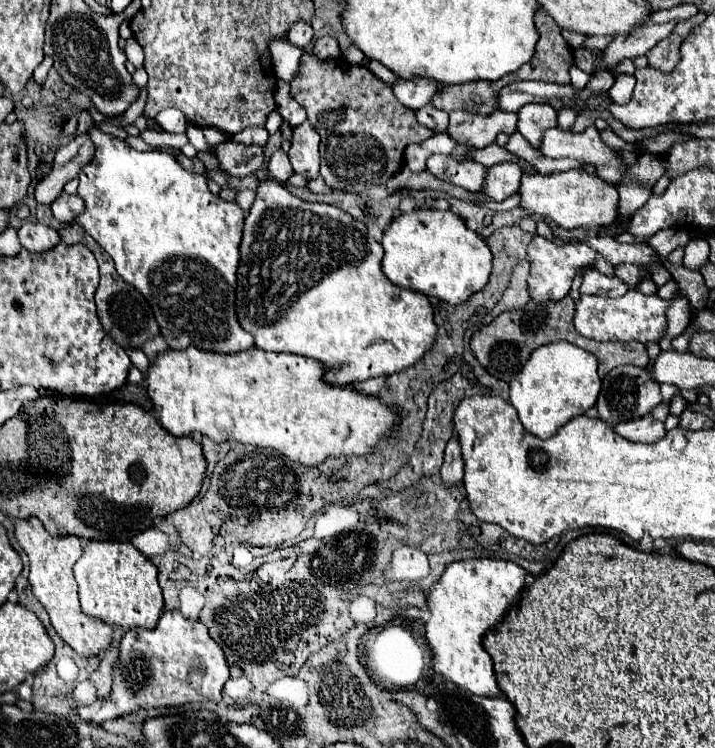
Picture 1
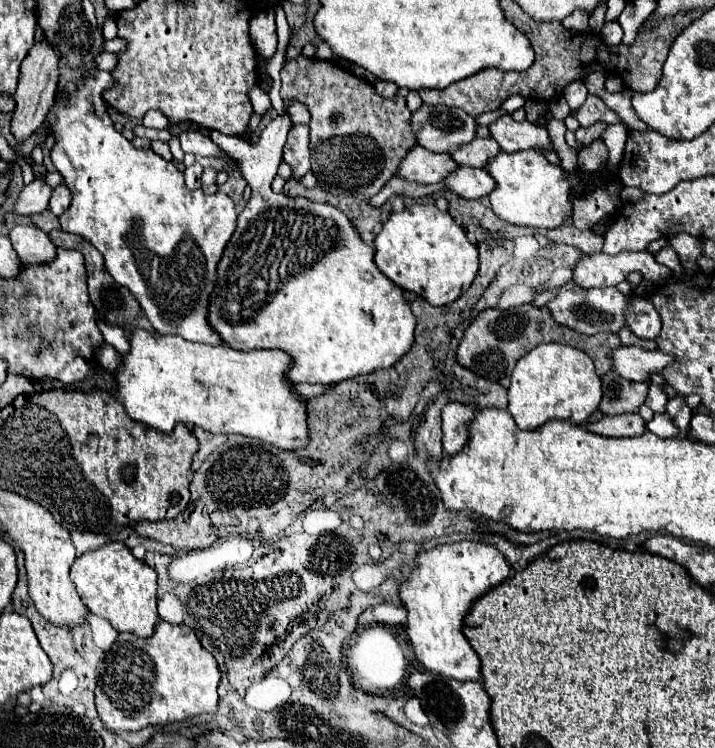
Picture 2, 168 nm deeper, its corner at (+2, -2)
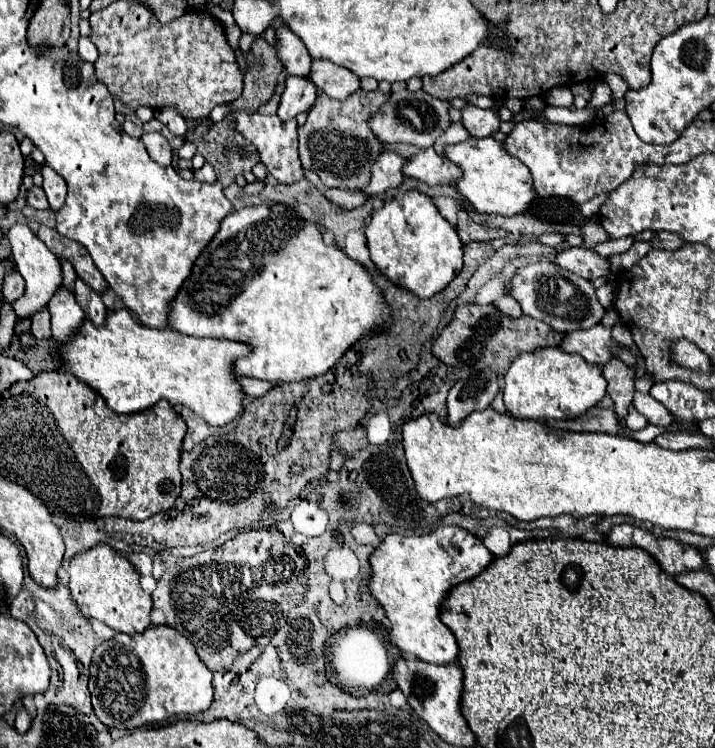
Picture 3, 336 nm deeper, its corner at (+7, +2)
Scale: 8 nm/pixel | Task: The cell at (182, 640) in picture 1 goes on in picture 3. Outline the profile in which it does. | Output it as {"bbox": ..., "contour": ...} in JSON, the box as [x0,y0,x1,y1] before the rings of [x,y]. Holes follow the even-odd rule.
{"bbox":[89,625,213,731],"contour":[[[151,625],[141,635],[115,633],[111,639],[103,641],[95,649],[89,665],[89,691],[91,691],[93,711],[97,719],[105,723],[109,729],[115,727],[115,729],[131,731],[143,727],[145,723],[165,721],[173,715],[181,715],[181,713],[193,715],[205,711],[213,703],[211,679],[213,673],[197,655],[195,645],[169,625]]]}

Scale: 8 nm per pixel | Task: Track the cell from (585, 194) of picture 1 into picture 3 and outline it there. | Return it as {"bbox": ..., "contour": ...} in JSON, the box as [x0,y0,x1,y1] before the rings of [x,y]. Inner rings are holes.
{"bbox":[445,137,537,217],"contour":[[[471,137],[463,143],[449,145],[445,153],[447,153],[447,159],[451,159],[463,169],[463,179],[459,181],[457,189],[481,213],[513,217],[527,211],[533,199],[537,197],[529,169],[517,157],[509,155],[503,143],[499,143],[493,137],[485,137],[485,139]]]}

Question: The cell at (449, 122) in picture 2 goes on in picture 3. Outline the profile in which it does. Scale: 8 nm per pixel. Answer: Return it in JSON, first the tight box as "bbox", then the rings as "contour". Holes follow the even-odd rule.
{"bbox":[371,89,451,149],"contour":[[[403,89],[403,91],[391,93],[391,99],[371,119],[371,129],[387,145],[411,143],[411,145],[417,145],[421,149],[427,149],[427,147],[433,147],[433,143],[449,129],[449,125],[451,125],[449,109],[451,109],[449,101],[427,95],[425,91],[411,93],[411,91]]]}

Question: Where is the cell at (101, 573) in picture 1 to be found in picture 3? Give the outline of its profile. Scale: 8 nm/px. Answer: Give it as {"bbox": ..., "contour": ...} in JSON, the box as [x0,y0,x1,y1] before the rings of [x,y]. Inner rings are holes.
{"bbox":[69,543,151,633],"contour":[[[107,543],[75,555],[69,563],[69,589],[79,605],[85,605],[91,619],[97,619],[121,633],[143,633],[151,625],[151,595],[139,585],[141,575],[127,557],[117,553]]]}

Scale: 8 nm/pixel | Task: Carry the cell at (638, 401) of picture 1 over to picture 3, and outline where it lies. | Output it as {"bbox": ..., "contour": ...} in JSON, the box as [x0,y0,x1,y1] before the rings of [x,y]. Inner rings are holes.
{"bbox":[603,361,635,419],"contour":[[[611,361],[609,365],[603,367],[603,377],[607,379],[607,393],[615,403],[615,413],[619,415],[619,419],[623,419],[635,395],[635,387],[633,387],[635,373],[625,363]]]}

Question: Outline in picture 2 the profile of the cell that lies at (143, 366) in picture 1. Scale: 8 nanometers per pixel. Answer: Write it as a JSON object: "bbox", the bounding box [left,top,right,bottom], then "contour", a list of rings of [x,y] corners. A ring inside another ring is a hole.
{"bbox":[96,317,130,355],"contour":[[[96,317],[96,321],[98,321],[98,327],[100,327],[100,333],[104,335],[104,341],[108,345],[112,345],[118,353],[124,355],[130,347],[124,329],[122,327],[112,327],[112,323],[104,323],[104,319],[100,319],[100,317]]]}

